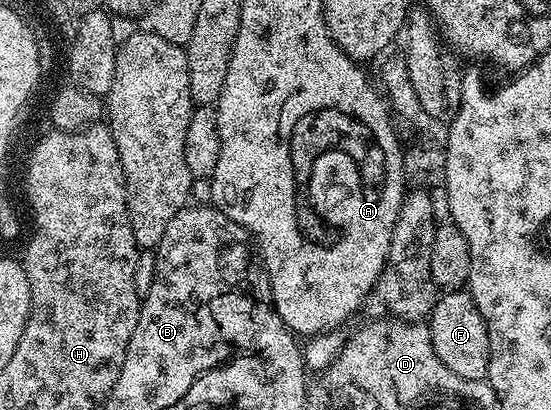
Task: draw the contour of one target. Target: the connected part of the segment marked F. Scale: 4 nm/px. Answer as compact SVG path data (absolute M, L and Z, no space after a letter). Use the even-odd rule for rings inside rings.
M443 292L434 304L434 310L430 312L428 324L432 335L432 347L436 347L436 355L440 355L440 363L444 363L448 371L460 375L460 379L487 380L486 372L490 362L488 327L469 292Z

